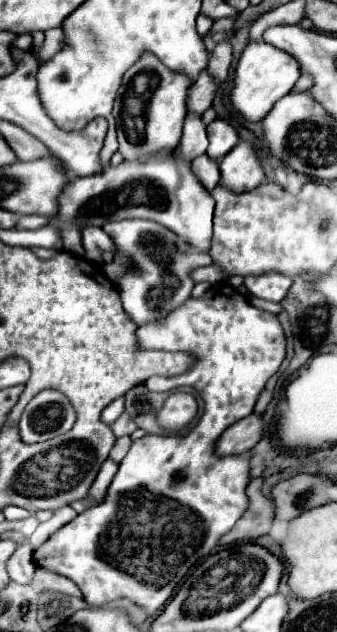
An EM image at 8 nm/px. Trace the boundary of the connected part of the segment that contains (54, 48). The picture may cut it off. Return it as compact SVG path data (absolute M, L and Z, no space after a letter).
M51 29L51 31L47 31L47 33L45 33L45 45L41 47L39 57L41 57L43 61L51 59L59 49L63 49L63 39L65 39L65 35L63 35L61 29Z

